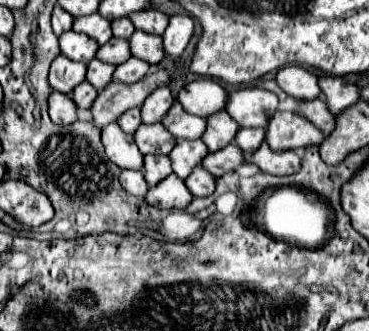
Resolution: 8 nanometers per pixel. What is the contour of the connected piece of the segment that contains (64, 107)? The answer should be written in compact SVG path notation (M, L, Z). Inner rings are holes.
M53 93L49 97L49 117L57 125L71 125L77 121L77 105L69 95Z

